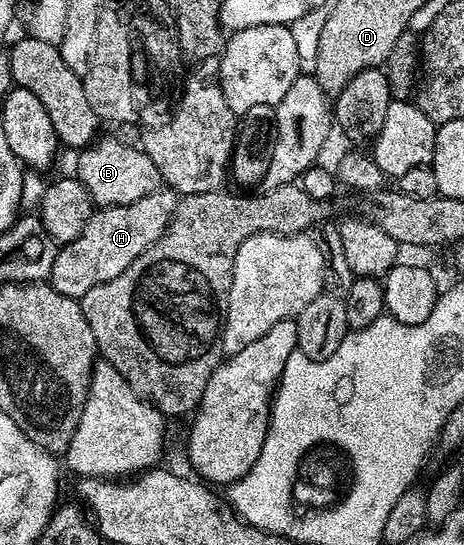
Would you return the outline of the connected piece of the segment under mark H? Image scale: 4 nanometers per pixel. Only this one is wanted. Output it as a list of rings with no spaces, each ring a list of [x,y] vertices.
[[[160,189],[133,201],[133,205],[99,207],[95,216],[85,225],[85,233],[77,241],[65,243],[59,247],[53,261],[53,273],[49,285],[70,299],[82,299],[93,285],[113,281],[145,253],[160,237],[167,232],[171,218],[179,210],[180,196],[170,189]]]

